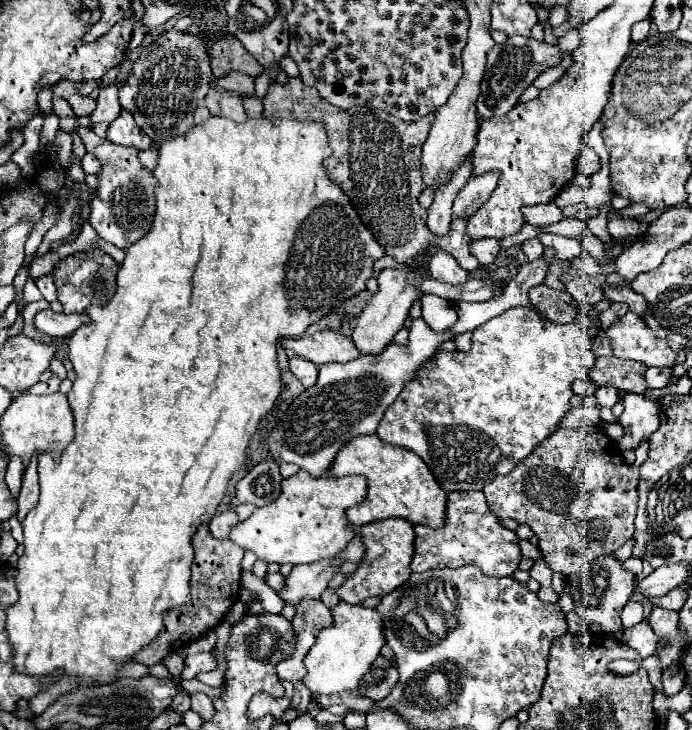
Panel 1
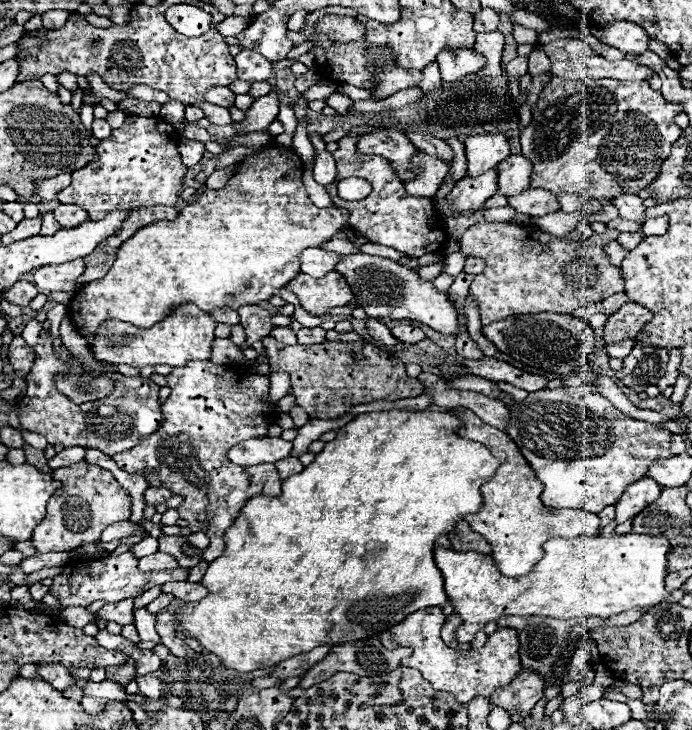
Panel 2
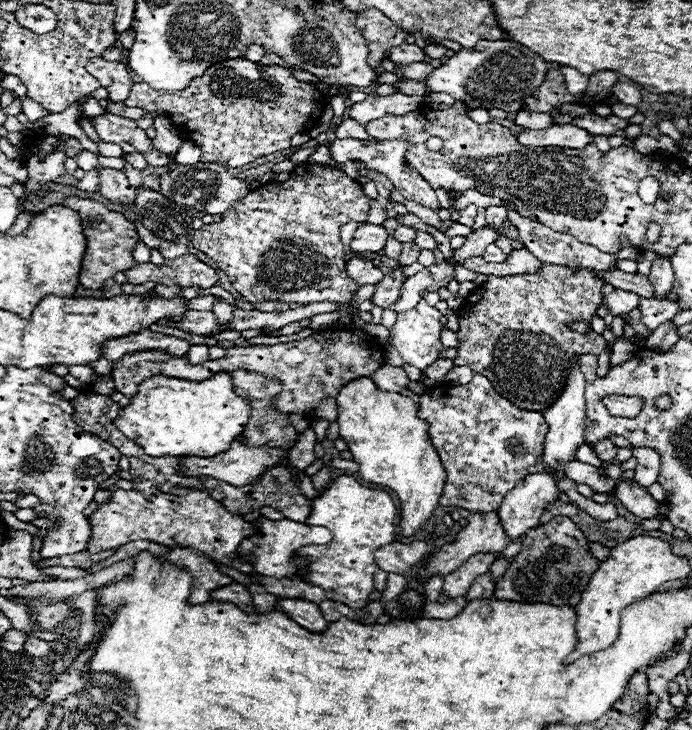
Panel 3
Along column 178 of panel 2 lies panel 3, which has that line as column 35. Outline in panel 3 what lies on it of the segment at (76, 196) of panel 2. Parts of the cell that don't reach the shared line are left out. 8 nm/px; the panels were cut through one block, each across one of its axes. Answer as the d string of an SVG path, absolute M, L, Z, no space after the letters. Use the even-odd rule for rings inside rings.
M56 150L56 154L50 154L44 162L38 162L38 156L34 154L28 162L26 162L26 168L28 168L28 184L26 184L26 192L28 194L40 194L42 190L46 190L46 186L50 182L54 182L56 178L64 176L66 170L64 170L64 152L62 150Z

